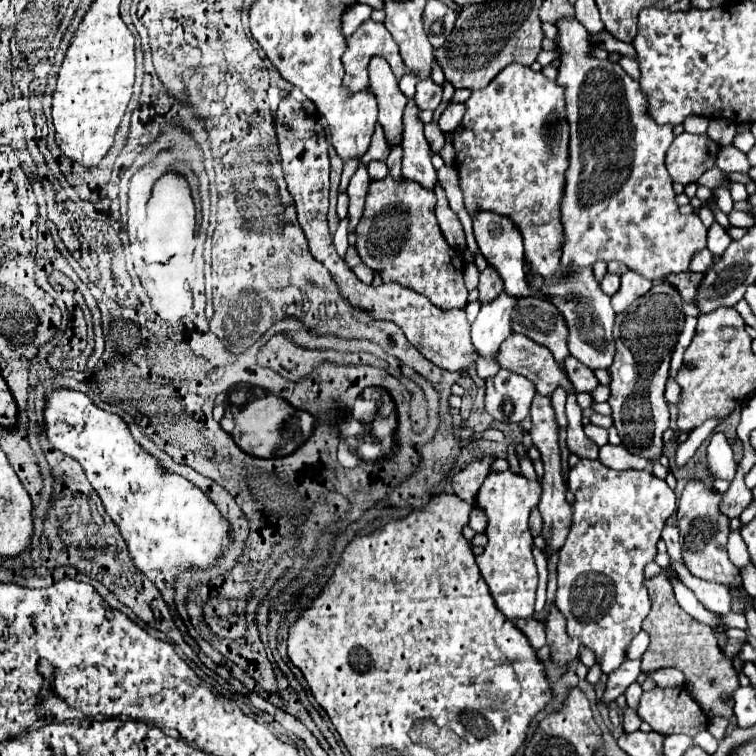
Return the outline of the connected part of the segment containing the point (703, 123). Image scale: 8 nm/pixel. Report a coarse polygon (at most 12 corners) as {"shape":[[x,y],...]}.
{"shape":[[690,115],[685,119],[685,131],[703,135],[709,119]]}

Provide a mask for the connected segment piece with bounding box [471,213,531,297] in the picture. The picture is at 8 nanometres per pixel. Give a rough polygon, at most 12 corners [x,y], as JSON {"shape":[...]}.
{"shape":[[473,213],[479,251],[509,295],[529,295],[521,231],[499,213]]}

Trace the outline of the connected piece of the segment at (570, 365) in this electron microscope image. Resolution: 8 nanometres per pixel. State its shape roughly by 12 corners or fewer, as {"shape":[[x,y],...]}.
{"shape":[[567,357],[565,373],[575,391],[591,393],[599,385],[595,373],[575,357]]}

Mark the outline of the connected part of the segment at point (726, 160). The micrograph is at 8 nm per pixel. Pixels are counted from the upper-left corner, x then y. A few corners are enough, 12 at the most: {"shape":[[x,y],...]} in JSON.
{"shape":[[733,145],[721,147],[723,173],[749,173],[747,155]]}

